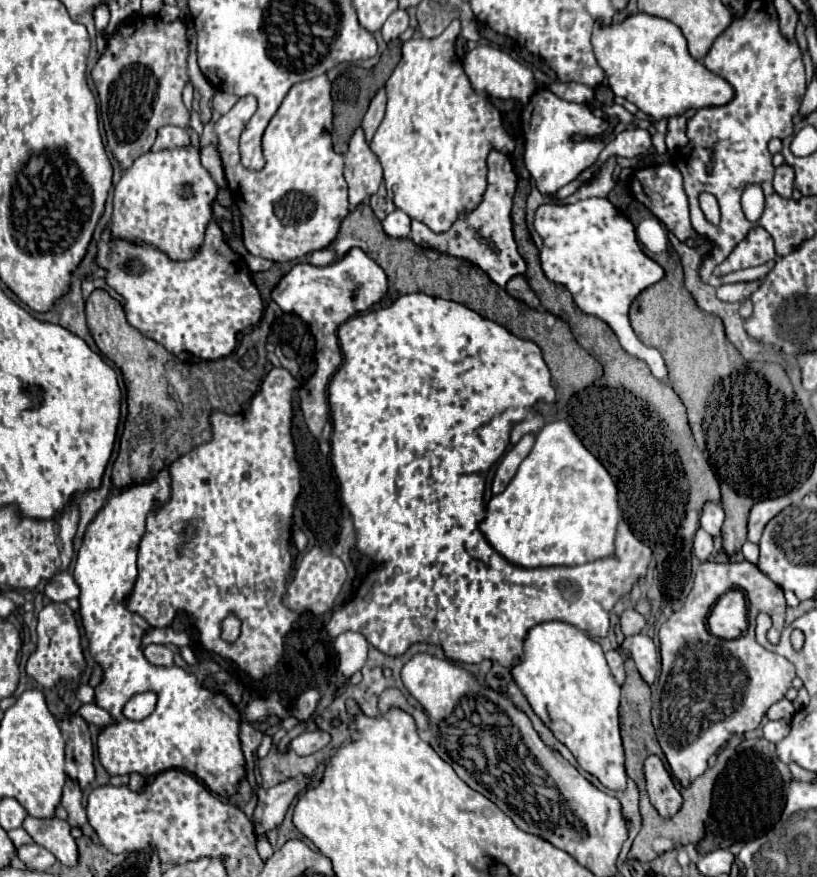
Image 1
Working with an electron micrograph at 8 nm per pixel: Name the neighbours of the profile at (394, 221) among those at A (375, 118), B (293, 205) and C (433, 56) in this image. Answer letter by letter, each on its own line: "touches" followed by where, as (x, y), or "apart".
A: apart
B: apart
C: touches (405, 213)

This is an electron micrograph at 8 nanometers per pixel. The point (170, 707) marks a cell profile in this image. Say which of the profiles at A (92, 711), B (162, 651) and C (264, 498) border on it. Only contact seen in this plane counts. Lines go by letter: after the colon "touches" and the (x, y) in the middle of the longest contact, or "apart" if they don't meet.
A: touches (108, 713)
B: touches (153, 663)
C: touches (138, 550)

